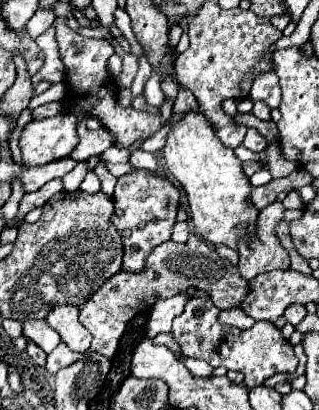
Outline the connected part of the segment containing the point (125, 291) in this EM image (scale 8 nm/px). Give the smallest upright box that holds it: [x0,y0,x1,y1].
[79,235,249,359]

